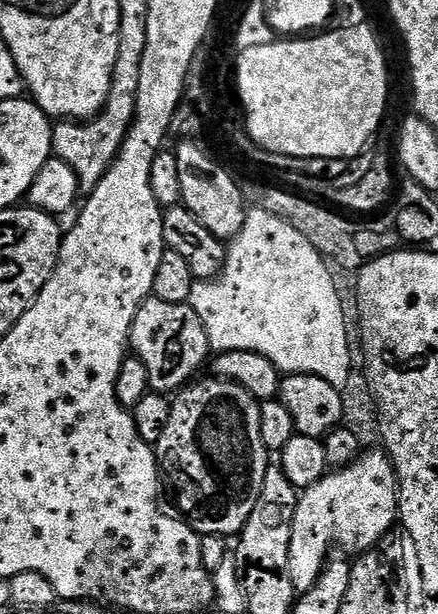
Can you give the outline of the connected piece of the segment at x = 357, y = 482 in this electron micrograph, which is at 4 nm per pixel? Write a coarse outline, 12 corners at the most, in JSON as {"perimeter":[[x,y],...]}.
{"perimeter":[[367,448],[301,490],[295,594],[333,545],[361,555],[399,520],[398,472]]}

